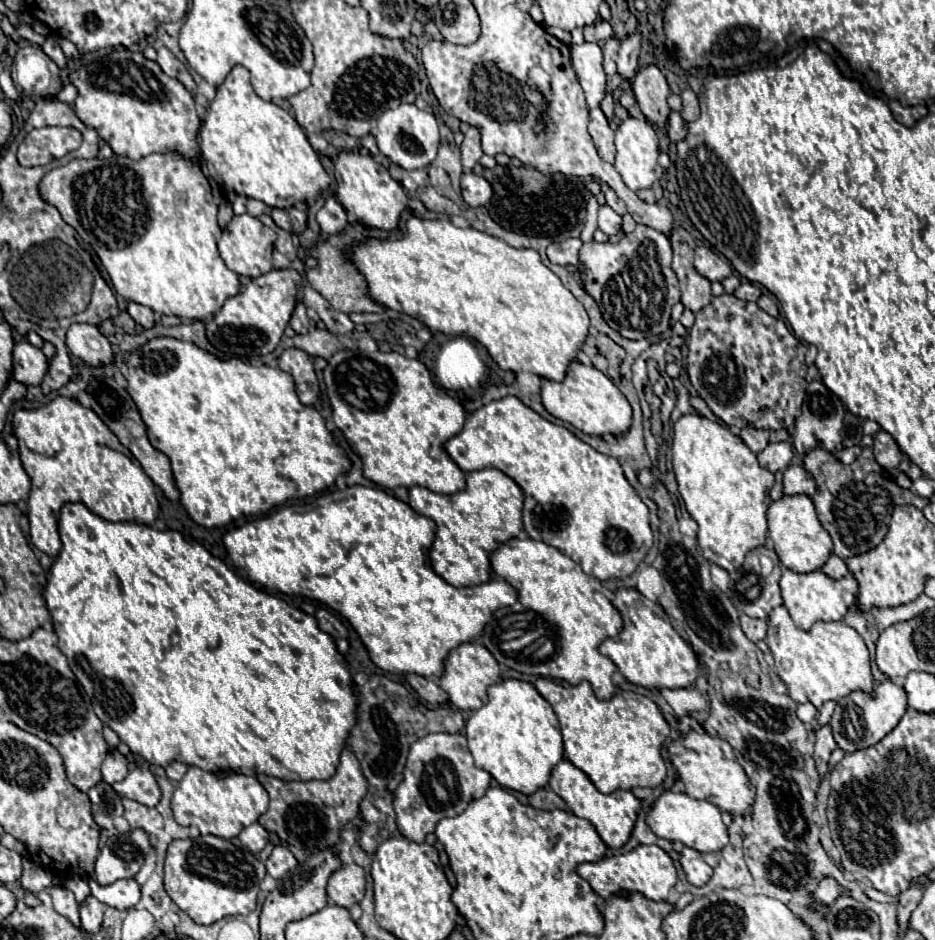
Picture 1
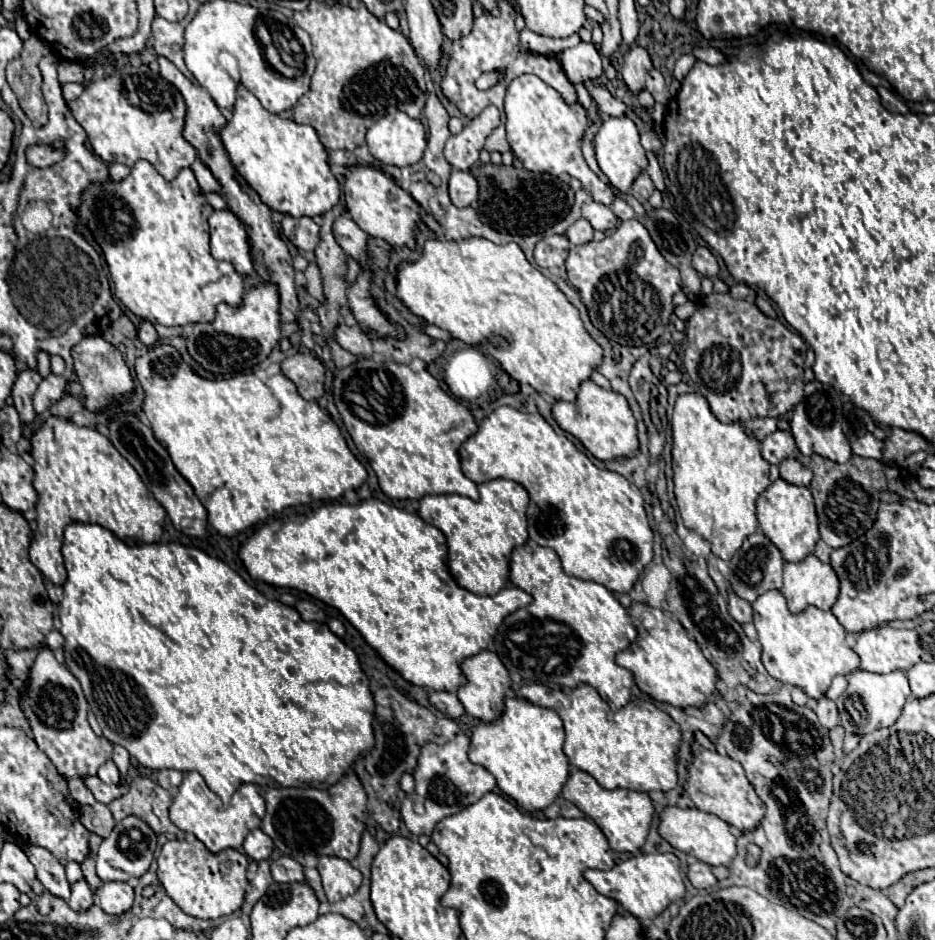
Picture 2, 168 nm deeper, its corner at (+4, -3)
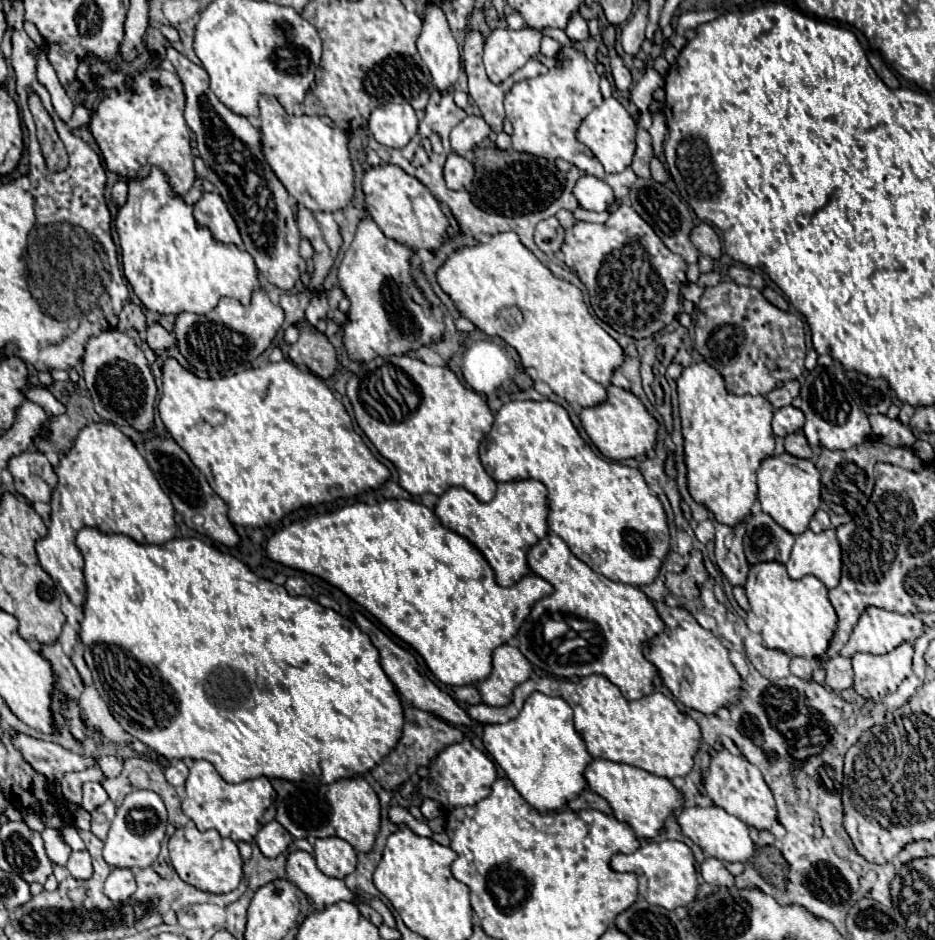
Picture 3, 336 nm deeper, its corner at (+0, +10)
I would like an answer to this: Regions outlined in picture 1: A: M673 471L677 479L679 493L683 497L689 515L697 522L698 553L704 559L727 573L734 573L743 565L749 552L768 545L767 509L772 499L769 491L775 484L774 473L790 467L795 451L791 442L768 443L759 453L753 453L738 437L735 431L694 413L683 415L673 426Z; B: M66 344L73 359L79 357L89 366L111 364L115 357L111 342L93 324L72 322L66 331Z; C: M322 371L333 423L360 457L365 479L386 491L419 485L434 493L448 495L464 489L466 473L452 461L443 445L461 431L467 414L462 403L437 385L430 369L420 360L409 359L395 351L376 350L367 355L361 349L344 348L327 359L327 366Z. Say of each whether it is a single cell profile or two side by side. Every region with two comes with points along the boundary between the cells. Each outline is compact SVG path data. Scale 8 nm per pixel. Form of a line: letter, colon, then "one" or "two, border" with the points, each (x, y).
A: two, border (756, 454), (757, 462), (763, 468), (773, 473)
B: one
C: one

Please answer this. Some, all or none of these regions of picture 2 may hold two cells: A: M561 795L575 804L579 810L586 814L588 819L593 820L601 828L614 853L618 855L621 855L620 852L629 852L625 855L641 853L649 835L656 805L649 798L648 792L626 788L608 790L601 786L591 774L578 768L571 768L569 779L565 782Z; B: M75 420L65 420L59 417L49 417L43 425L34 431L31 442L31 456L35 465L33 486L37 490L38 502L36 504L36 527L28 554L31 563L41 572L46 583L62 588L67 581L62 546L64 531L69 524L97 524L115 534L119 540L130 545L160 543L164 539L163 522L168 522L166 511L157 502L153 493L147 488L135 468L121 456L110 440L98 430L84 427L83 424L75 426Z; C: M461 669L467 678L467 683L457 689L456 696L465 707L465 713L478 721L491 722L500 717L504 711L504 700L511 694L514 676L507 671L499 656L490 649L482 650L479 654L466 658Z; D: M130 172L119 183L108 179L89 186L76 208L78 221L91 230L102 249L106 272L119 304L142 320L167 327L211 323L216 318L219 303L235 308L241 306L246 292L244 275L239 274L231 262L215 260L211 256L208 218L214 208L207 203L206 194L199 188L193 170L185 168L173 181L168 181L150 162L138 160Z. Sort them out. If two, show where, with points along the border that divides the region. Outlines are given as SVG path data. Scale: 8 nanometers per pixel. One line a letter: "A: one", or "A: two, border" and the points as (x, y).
A: one
B: one
C: one
D: one

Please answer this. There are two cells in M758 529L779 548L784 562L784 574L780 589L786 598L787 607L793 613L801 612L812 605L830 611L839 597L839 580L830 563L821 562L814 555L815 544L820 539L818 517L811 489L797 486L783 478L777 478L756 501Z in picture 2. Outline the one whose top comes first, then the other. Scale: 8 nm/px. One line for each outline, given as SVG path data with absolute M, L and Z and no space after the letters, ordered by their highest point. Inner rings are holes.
M777 478L764 492L758 494L756 516L758 529L779 548L786 562L799 562L814 552L820 534L816 506L808 486L797 486L783 478Z
M808 554L799 562L784 562L780 589L787 607L793 613L812 605L830 611L839 597L839 580L830 563L821 562L817 555Z

